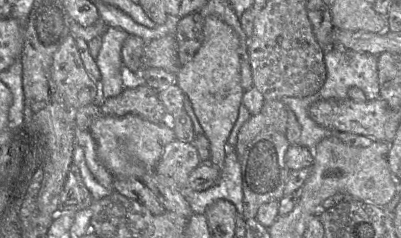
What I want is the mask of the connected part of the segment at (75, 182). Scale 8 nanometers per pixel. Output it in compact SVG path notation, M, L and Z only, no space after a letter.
M72 164L60 193L59 210L78 212L93 203L94 200L82 180L79 168Z

